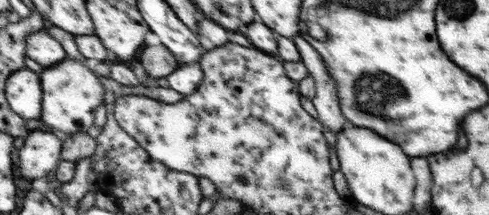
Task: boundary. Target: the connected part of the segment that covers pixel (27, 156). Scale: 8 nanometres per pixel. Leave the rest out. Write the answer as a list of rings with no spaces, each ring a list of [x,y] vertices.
[[[35,129],[25,137],[19,149],[20,172],[23,178],[35,181],[55,171],[62,160],[63,139],[47,129]]]

